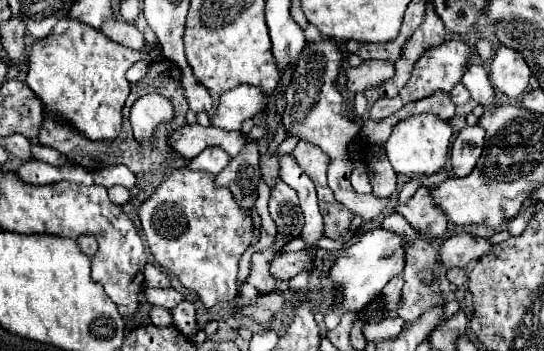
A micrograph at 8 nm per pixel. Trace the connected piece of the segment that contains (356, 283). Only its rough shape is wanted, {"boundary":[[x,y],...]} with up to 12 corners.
{"boundary":[[362,233],[328,271],[336,297],[324,311],[336,329],[404,269],[398,235]]}

